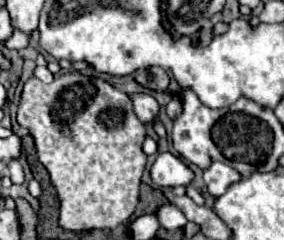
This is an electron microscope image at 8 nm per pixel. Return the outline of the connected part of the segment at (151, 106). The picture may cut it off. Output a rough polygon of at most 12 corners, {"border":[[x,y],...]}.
{"border":[[134,94],[134,112],[144,124],[154,124],[160,114],[150,94]]}

